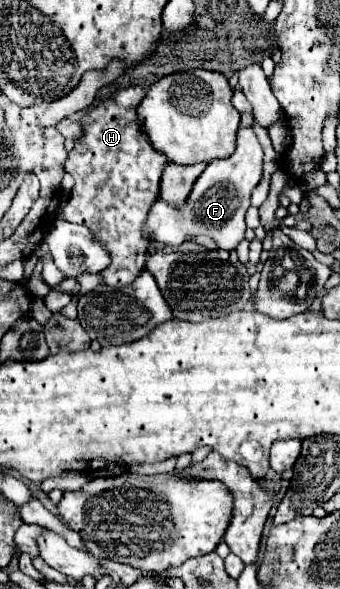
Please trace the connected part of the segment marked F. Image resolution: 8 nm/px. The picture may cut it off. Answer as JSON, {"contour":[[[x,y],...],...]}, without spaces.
{"contour":[[[240,128],[236,152],[228,158],[212,160],[200,174],[200,178],[194,182],[192,192],[182,206],[170,206],[162,198],[158,198],[158,202],[148,214],[146,232],[150,232],[154,242],[170,246],[180,246],[190,236],[206,234],[216,242],[218,248],[234,250],[244,240],[244,214],[250,206],[250,194],[262,178],[262,156],[264,152],[254,130]]]}

